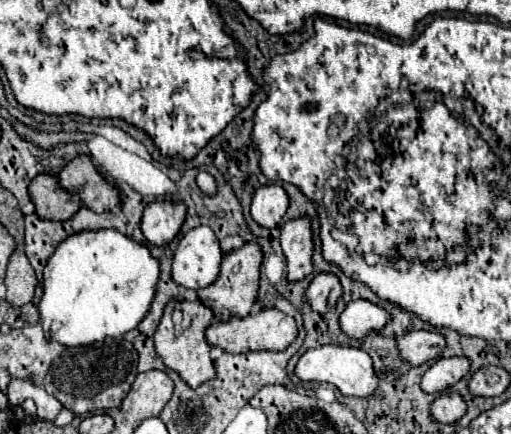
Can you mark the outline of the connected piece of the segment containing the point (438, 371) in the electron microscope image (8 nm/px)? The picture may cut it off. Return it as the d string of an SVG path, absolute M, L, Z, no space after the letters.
M440 358L426 370L420 388L426 394L444 392L448 386L454 386L464 374L468 374L468 370L470 362L466 362L466 358Z

